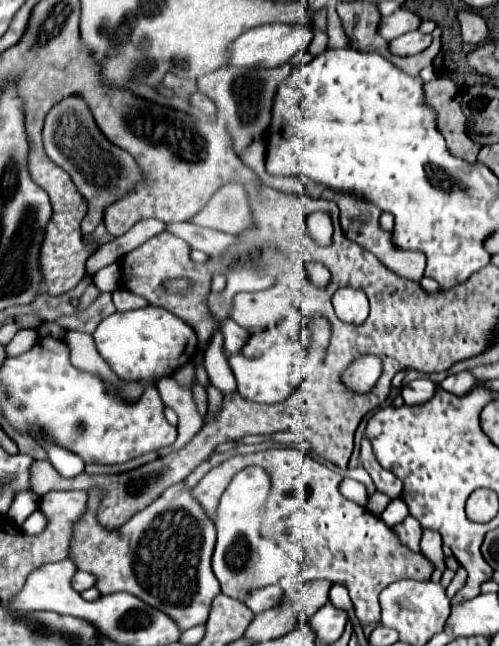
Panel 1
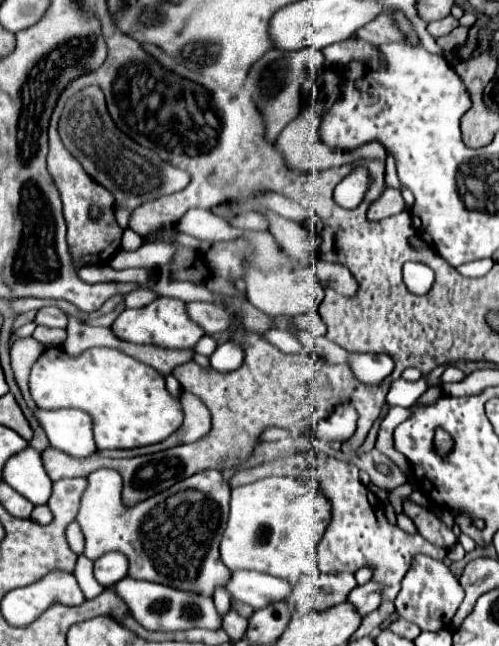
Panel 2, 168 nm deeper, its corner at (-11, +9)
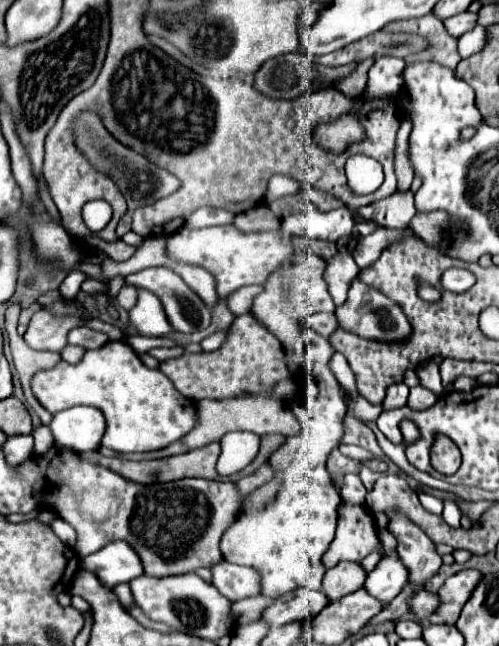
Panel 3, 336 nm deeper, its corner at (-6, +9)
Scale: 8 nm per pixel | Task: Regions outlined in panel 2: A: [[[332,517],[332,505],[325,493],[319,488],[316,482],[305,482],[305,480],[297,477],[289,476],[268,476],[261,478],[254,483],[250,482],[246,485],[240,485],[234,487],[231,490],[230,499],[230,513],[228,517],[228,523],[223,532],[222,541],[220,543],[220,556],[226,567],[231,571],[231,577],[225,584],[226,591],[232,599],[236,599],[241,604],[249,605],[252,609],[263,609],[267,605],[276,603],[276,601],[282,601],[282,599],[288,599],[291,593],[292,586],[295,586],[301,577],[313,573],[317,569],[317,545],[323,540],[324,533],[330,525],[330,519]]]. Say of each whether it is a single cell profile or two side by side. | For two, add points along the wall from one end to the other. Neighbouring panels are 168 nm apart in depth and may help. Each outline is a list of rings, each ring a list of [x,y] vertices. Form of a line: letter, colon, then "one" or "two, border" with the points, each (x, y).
A: two, border (231, 572), (241, 568), (259, 570), (273, 576), (278, 576), (292, 585)

